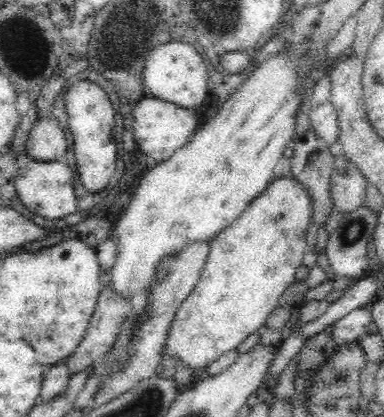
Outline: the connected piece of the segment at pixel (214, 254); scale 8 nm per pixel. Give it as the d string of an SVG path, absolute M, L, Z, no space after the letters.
M289 174L276 177L267 189L251 200L247 209L231 225L214 235L209 243L207 263L202 269L199 282L189 297L179 305L171 321L163 356L173 355L178 358L177 365L185 363L194 371L207 367L218 355L236 349L245 338L257 332L277 307L283 291L295 281L295 269L302 265L302 257L306 252L307 227L312 213L313 206L307 190Z

